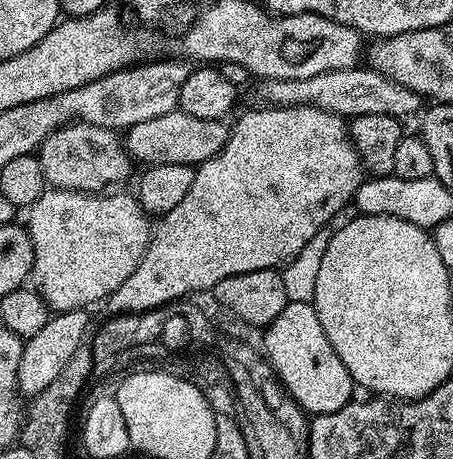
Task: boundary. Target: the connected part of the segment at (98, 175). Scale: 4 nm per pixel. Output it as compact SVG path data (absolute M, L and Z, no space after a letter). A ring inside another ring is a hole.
M71 122L68 126L63 126L58 128L54 132L50 132L50 136L46 136L46 140L41 142L38 147L38 157L40 163L42 164L42 176L44 177L45 183L51 189L54 190L77 190L83 194L103 194L105 192L111 191L119 182L124 182L132 174L132 166L134 167L134 159L128 155L128 151L124 149L124 143L122 141L121 135L114 130L107 130L106 128L98 128L97 126L91 126L85 122Z

